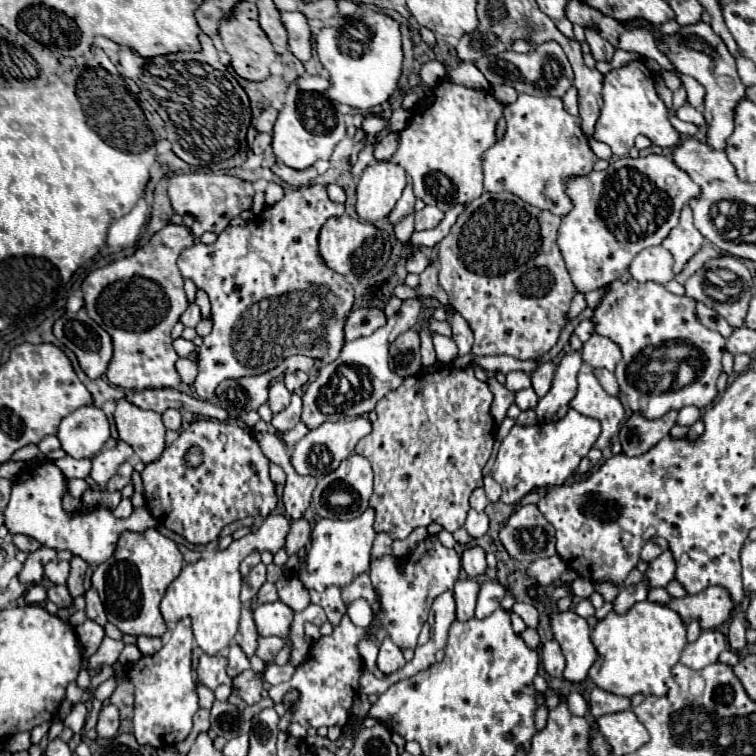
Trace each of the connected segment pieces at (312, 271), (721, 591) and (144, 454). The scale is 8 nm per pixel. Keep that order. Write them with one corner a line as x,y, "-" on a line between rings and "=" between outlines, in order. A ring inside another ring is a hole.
303,185
299,189
287,189
283,199
279,199
275,205
271,207
265,207
257,217
253,217
251,221
247,221
243,227
225,227
217,241
213,245
203,245
203,243
195,243
193,247
185,249
179,257
179,269
181,269
181,275
183,277
189,277
195,281
195,285
199,289
203,289
207,295
209,295
209,301
211,301
211,319
213,319
213,329
207,337
203,337
203,345
199,347
199,373
197,373
197,379
193,383
193,393
201,399
213,399
215,397
215,387
225,381
225,379
235,379
235,377
247,377
247,375
261,375
261,373
267,373
271,369
275,369
277,365
283,363
283,359
291,357
291,355
315,355
315,357
325,357
325,363
331,363
337,359
341,347
343,347
343,325
345,325
345,319
353,307
353,287
345,281
345,277
341,277
339,273
333,273
333,269
329,269
319,253
317,253
317,233
321,229
321,225
329,219
329,217
335,217
335,215
343,215
345,213
345,207
339,205
339,203
333,203
329,197
327,197
327,189
325,185
=
721,585
707,587
705,591
695,593
695,595
685,595
683,599
671,599
671,603
667,607
677,611
681,615
683,623
697,619
701,629
719,627
735,611
735,603
733,603
729,591
=
127,399
117,401
115,425
119,439
129,443
143,463
155,461
165,449
165,425
161,415
145,411

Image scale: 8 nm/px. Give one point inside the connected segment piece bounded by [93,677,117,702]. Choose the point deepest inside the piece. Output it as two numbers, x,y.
104,690

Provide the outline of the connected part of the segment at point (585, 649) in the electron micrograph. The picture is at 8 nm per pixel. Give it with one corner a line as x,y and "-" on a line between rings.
573,611
551,615
553,637
561,645
565,655
565,679
569,683
581,683
589,677
591,665
597,661
597,649
589,637
589,625

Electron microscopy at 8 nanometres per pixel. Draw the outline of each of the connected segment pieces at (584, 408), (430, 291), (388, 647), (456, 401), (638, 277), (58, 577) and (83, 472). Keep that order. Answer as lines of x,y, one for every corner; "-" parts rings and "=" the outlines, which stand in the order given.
581,371
577,381
579,381
579,389
577,389
575,399
571,401
571,407
585,417
593,417
601,421
603,431
595,447
605,449
611,441
611,435
619,431
619,423
625,417
625,409
617,397
605,393
605,389
599,385
593,373
=
429,263
427,269
421,273
421,281
417,291
413,291
413,295
425,295
425,297
435,297
441,303
447,303
447,293
441,289
441,285
437,283
437,265
=
385,637
383,643
381,643
381,647
379,647
377,667
379,667
385,675
389,675
389,673
401,669
403,665
405,665
405,659
403,659
401,649
399,649
399,647
389,639
389,637
=
443,367
443,369
437,369
435,373
421,373
421,375
407,377
399,389
389,391
377,403
377,407
375,407
377,421
373,423
373,431
355,445
355,451
359,455
363,455
365,459
369,459
369,463
373,465
373,473
375,473
375,487
373,487
373,495
371,495
371,501
369,501
369,505
375,509
375,531
385,531
393,539
405,539
415,527
421,527
421,525
427,527
433,521
439,523
439,525
443,525
443,529
447,529
451,533
457,531
459,527
463,527
465,515
469,511
469,495
471,495
471,491
475,491
477,487
483,485
483,473
481,471
483,471
485,463
491,457
491,449
493,449
493,441
495,441
495,421
493,421
493,417
489,413
491,401
493,401
493,393
489,391
487,383
479,381
473,375
473,369
471,367
467,367
467,369
=
661,245
657,247
649,247
643,249
631,263
629,273
635,281
643,283
643,281
657,281
657,283
667,283
669,279
673,279
673,257
667,249
663,249
=
55,559
45,567
45,577
49,581
53,581
55,585
65,585
67,575
69,575
69,561
57,561
=
70,455
59,459
59,467
67,479
85,479
91,471
90,459
75,459

